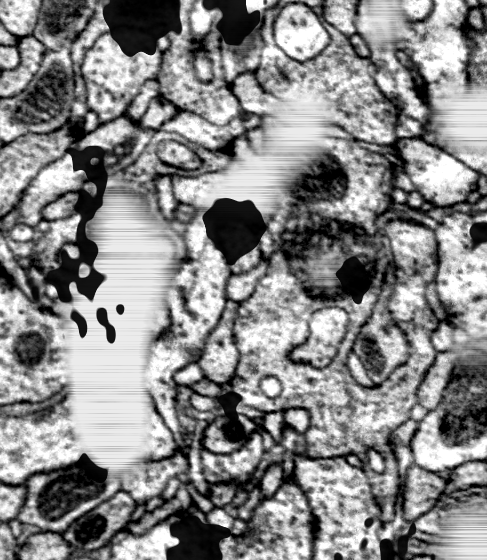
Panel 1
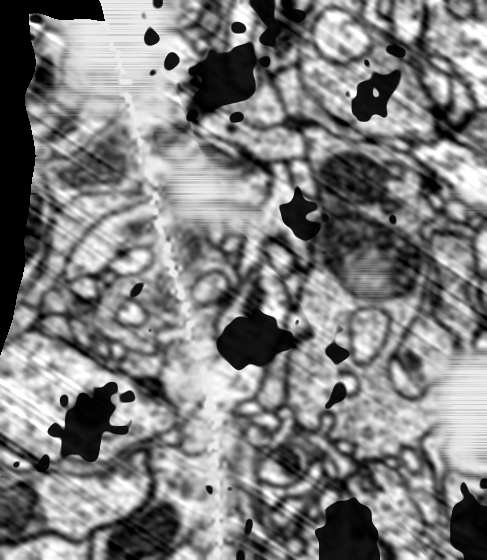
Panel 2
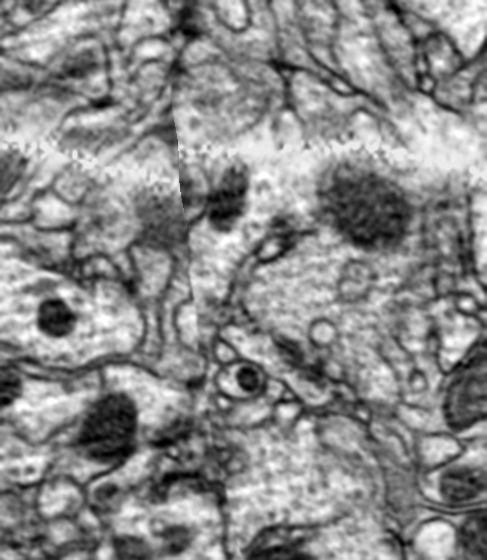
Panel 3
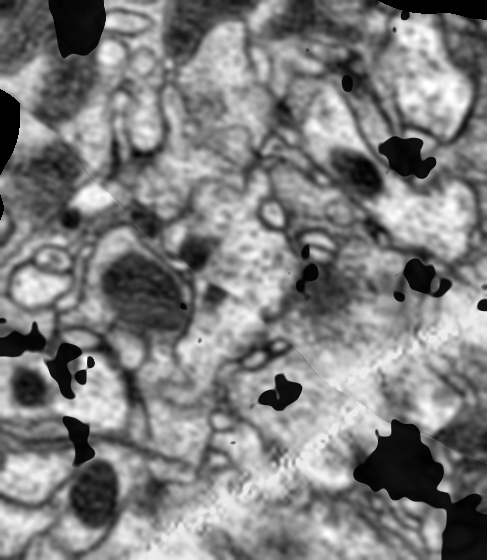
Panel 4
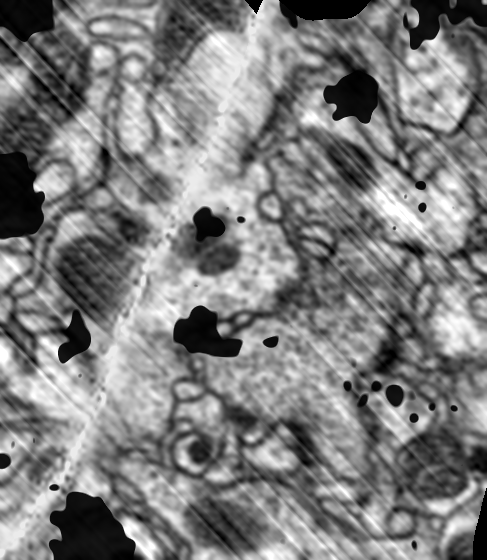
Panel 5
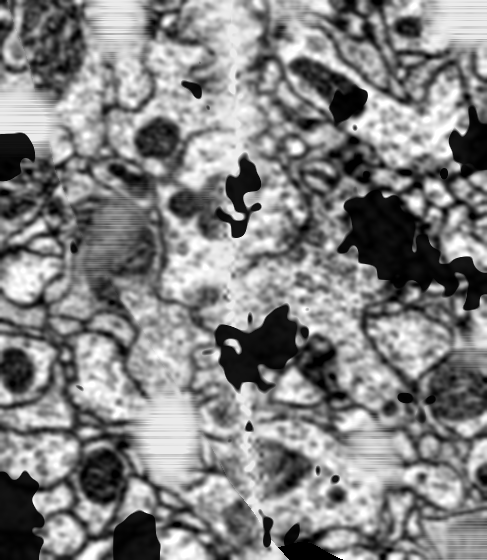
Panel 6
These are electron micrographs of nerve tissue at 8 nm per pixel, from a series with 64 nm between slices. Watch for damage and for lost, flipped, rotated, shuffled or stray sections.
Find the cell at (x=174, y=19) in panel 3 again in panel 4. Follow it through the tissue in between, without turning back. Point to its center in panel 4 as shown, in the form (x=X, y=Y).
(x=120, y=101)

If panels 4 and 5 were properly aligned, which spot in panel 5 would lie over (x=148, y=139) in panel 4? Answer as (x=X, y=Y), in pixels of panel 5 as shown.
(x=138, y=145)

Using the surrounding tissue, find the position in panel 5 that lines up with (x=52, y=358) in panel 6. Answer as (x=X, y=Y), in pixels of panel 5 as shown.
(x=13, y=353)

